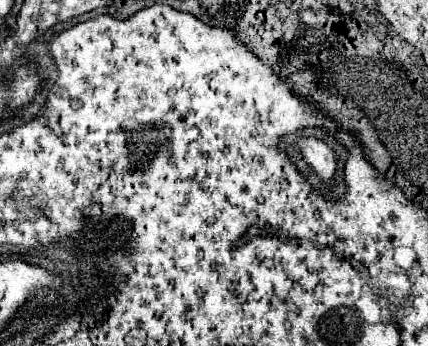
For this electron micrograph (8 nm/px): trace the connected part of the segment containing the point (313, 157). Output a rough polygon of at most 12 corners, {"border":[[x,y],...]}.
{"border":[[315,138],[299,142],[305,162],[327,186],[337,170],[335,152]]}

